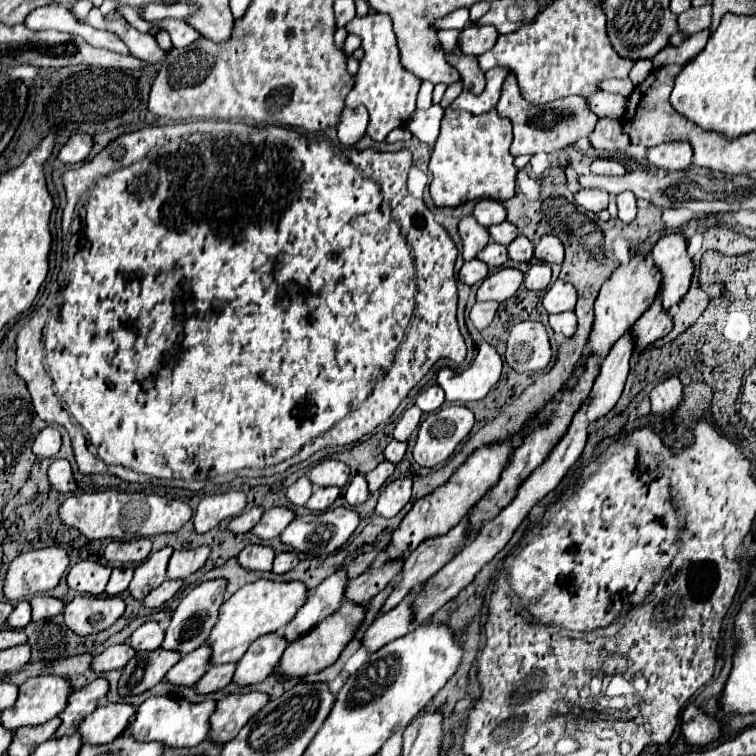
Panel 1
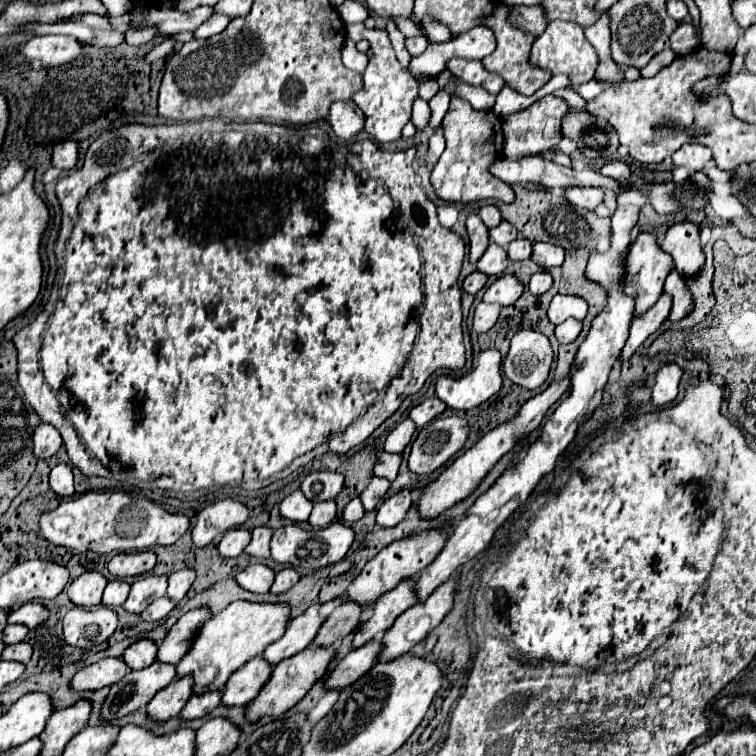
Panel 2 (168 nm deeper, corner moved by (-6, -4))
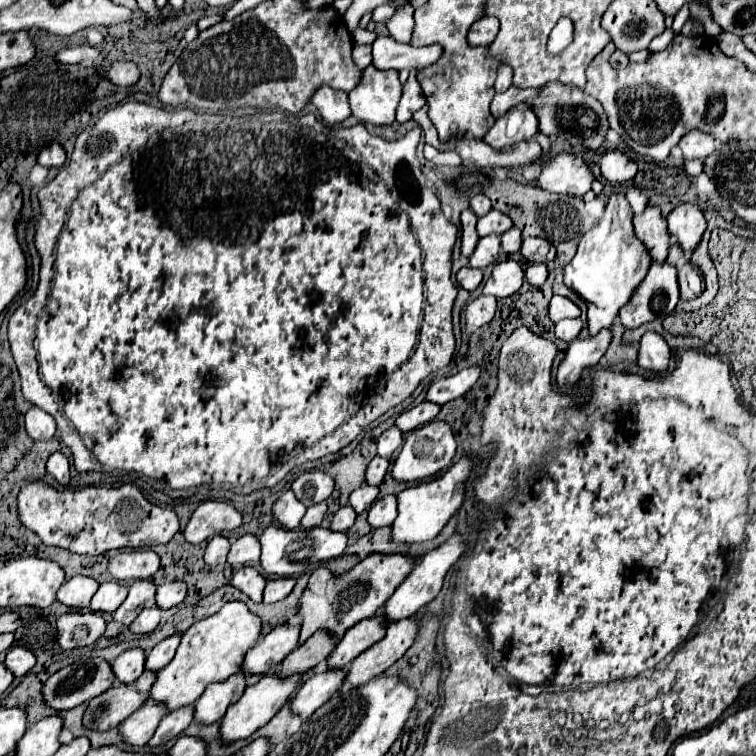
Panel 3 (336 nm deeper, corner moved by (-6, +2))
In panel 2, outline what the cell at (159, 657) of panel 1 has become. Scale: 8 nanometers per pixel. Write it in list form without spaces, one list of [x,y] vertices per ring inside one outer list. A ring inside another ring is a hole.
[[[154,662],[144,670],[130,670],[120,682],[116,682],[100,710],[100,718],[104,722],[114,722],[116,718],[124,718],[130,712],[146,706],[154,694],[158,694],[166,684],[174,680],[174,666]]]

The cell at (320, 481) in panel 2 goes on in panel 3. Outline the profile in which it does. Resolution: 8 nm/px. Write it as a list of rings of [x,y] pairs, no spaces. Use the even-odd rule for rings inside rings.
[[[310,470],[292,482],[292,490],[304,506],[312,506],[324,502],[332,494],[334,478],[322,470]]]

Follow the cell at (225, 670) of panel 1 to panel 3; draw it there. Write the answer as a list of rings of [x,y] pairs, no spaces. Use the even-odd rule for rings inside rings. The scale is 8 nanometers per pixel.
[[[184,706],[184,708],[176,708],[172,712],[168,712],[162,722],[158,724],[156,734],[152,736],[152,740],[148,742],[150,746],[160,746],[166,744],[170,738],[178,736],[182,730],[186,730],[194,720],[194,706]]]

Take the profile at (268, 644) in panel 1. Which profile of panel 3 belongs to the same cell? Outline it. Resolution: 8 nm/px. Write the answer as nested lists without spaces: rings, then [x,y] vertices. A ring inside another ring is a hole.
[[[242,672],[222,682],[210,684],[194,704],[194,710],[196,710],[194,720],[198,720],[200,724],[212,724],[220,720],[226,714],[226,710],[240,700],[244,690],[246,690],[246,676]]]

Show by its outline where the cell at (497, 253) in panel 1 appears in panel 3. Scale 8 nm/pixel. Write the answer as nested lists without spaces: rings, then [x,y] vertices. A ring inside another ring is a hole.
[[[490,234],[480,238],[474,254],[470,256],[470,266],[484,270],[486,266],[498,262],[498,258],[500,258],[500,236]]]

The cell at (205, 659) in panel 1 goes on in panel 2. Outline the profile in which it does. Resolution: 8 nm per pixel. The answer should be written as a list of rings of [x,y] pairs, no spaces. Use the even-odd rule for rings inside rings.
[[[190,676],[178,682],[172,682],[164,690],[160,690],[146,706],[148,720],[154,724],[162,724],[162,722],[168,722],[170,718],[176,718],[190,696],[192,696],[192,678]]]

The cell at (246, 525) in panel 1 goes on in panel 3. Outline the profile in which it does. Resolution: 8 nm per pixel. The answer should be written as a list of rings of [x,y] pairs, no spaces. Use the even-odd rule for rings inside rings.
[[[216,534],[206,546],[204,560],[206,560],[206,564],[212,564],[212,566],[224,564],[228,558],[228,552],[230,552],[230,538],[224,534]]]

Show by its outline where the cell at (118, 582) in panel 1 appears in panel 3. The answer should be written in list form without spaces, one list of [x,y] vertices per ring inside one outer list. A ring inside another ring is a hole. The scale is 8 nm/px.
[[[104,582],[104,584],[100,584],[98,592],[94,594],[90,608],[94,612],[114,612],[124,602],[126,594],[128,594],[126,586],[122,586],[118,582]]]

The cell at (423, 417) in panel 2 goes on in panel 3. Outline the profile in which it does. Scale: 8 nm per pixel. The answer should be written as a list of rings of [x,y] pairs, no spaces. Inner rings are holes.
[[[424,400],[424,402],[416,404],[414,408],[402,412],[402,414],[396,418],[396,426],[398,426],[404,434],[408,434],[408,432],[416,430],[418,426],[434,420],[438,412],[440,412],[440,406],[438,406],[438,404]]]

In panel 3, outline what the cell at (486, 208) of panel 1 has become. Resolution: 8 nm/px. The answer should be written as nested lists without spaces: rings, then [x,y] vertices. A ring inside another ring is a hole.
[[[478,194],[478,196],[474,196],[474,198],[470,200],[470,208],[474,210],[476,216],[486,216],[486,214],[492,210],[492,204],[490,204],[488,196]]]

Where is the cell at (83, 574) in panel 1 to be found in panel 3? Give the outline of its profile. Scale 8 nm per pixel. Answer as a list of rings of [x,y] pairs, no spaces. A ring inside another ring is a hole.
[[[74,576],[62,584],[56,594],[56,600],[66,604],[68,608],[86,608],[92,596],[96,594],[98,586],[100,584],[90,576]]]

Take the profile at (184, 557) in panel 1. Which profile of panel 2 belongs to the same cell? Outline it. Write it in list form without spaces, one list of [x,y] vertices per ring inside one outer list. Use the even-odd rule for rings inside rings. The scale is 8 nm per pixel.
[[[190,568],[170,574],[170,576],[168,576],[168,592],[166,592],[166,596],[168,596],[170,600],[174,600],[174,602],[180,602],[180,600],[186,596],[186,592],[190,590],[194,578],[196,578],[196,574],[194,574],[194,570],[190,570]]]

